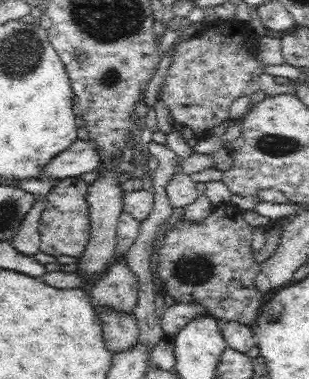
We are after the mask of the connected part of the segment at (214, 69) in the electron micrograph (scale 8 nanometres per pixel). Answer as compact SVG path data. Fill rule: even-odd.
M218 19L205 25L190 39L179 43L174 50L174 57L166 74L158 99L169 107L170 115L175 120L176 131L189 128L196 140L213 135L214 129L228 121L229 108L235 100L259 90L259 76L264 73L265 65L256 56L256 40L253 29L248 23L234 19Z

